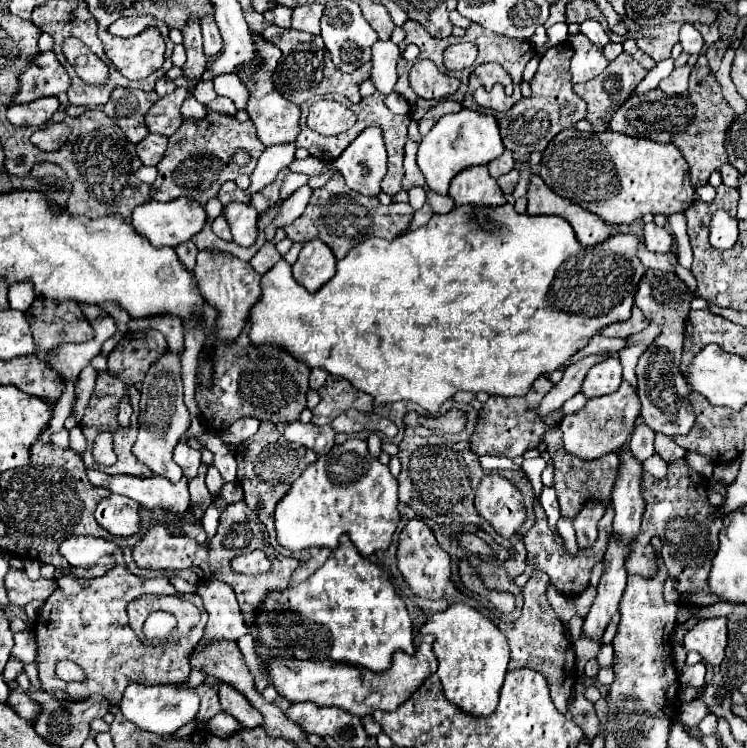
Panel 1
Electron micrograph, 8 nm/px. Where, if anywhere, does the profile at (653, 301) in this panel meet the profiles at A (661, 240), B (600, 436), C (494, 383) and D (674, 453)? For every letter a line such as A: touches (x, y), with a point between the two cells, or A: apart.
A: apart
B: touches (639, 401)
C: touches (637, 287)
D: touches (664, 434)

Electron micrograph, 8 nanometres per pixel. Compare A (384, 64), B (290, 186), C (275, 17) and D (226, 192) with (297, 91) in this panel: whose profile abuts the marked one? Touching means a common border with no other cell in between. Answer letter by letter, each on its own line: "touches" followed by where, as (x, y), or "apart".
A: touches (370, 70)
B: apart
C: touches (280, 27)
D: apart

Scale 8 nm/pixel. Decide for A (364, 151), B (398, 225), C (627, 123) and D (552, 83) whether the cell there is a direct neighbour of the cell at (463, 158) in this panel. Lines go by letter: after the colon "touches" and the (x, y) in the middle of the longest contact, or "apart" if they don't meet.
A: apart
B: apart
C: apart
D: touches (499, 130)

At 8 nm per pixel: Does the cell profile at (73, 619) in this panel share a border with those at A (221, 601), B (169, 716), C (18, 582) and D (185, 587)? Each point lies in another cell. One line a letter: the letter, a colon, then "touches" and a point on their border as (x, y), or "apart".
A: touches (204, 629)
B: touches (144, 684)
C: touches (52, 591)
D: touches (172, 586)

